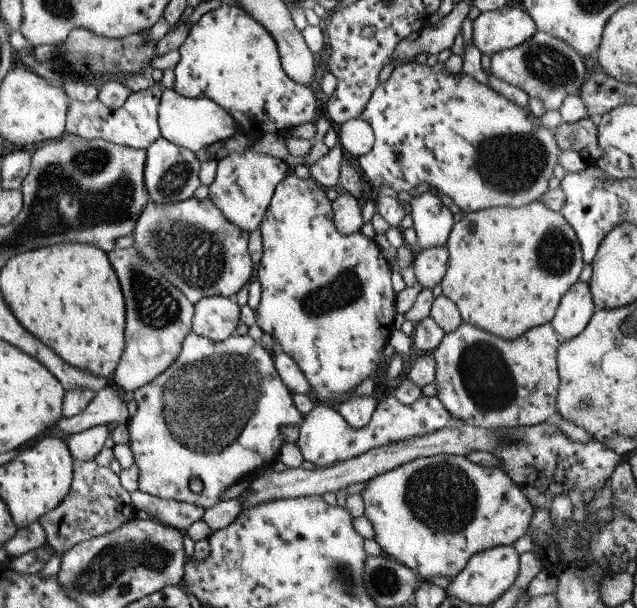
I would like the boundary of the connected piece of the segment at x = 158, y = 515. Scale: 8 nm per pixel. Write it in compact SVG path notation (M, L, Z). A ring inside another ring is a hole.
M138 489L128 494L135 510L141 509L147 517L174 527L182 533L185 533L194 521L201 520L203 515L204 509L195 504L158 498Z

